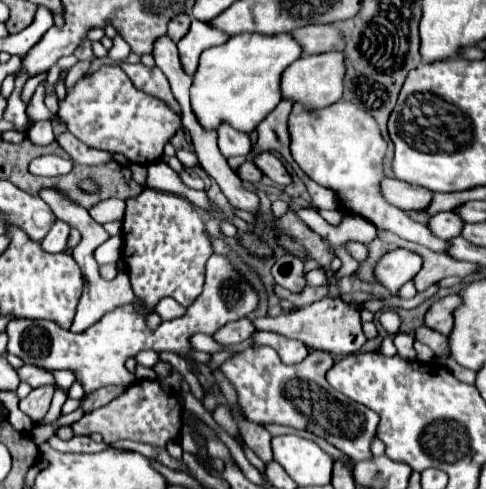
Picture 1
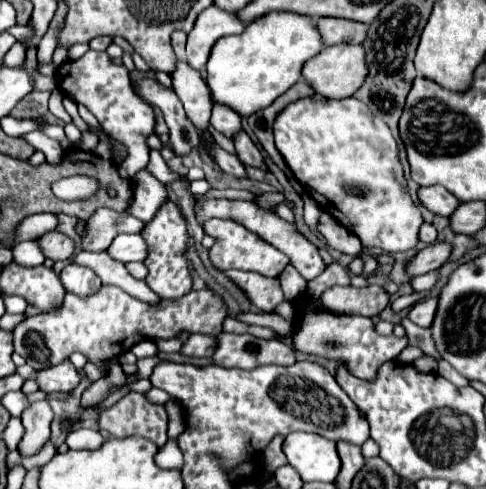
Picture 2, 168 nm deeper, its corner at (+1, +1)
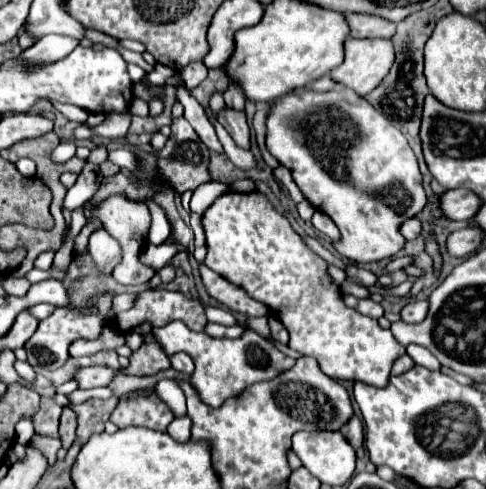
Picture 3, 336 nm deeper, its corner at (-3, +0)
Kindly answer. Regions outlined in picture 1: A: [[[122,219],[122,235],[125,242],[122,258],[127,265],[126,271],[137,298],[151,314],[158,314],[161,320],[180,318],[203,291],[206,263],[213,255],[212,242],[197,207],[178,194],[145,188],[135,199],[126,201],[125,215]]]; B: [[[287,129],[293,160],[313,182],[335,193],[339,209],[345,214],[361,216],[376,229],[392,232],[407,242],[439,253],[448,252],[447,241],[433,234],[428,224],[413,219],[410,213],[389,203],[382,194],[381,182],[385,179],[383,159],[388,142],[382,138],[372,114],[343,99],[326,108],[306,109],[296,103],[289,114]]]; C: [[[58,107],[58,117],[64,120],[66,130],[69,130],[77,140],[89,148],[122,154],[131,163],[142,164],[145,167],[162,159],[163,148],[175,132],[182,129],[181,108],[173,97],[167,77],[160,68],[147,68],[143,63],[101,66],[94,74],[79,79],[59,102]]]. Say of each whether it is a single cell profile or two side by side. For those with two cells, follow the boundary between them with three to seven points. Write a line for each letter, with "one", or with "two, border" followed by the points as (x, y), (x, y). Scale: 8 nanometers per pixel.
A: two, border (186, 308), (171, 297), (165, 296), (148, 309)
B: one
C: two, border (120, 66), (129, 80), (139, 90), (159, 98), (179, 115)

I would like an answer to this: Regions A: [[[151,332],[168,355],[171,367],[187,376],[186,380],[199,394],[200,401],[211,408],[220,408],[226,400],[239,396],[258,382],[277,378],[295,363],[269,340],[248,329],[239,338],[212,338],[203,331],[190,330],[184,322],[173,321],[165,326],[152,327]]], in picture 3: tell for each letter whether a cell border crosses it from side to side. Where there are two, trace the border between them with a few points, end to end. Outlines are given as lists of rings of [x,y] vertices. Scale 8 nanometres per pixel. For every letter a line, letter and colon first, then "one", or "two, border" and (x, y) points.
A: two, border (169, 357), (179, 351), (189, 355), (193, 361), (194, 369), (187, 376)

